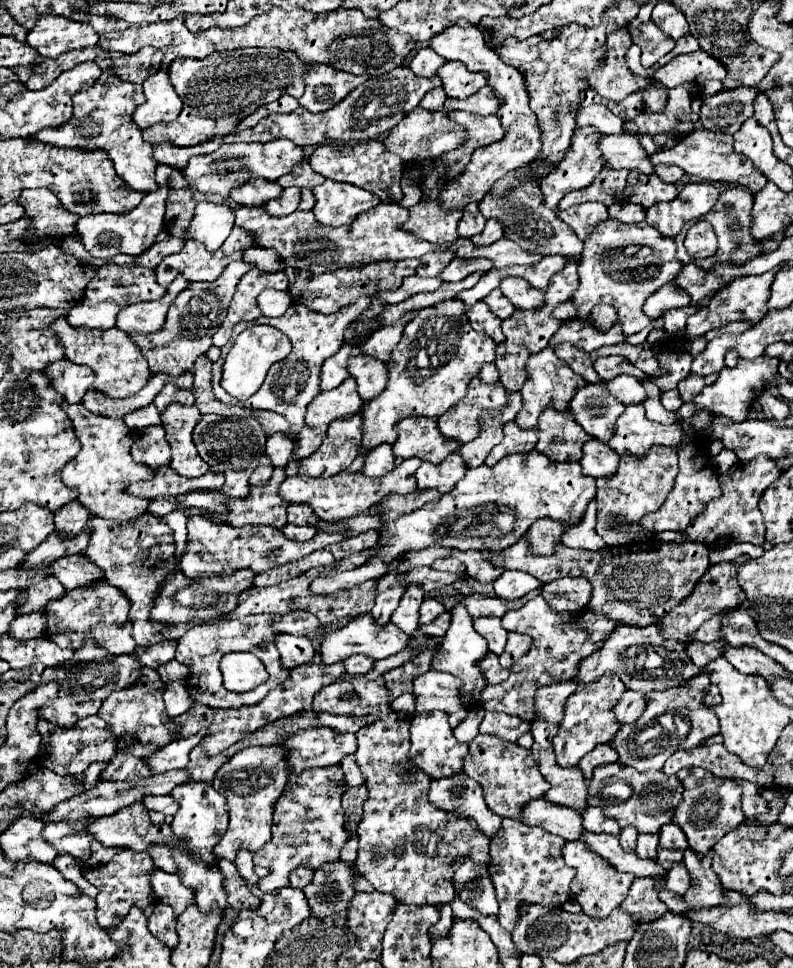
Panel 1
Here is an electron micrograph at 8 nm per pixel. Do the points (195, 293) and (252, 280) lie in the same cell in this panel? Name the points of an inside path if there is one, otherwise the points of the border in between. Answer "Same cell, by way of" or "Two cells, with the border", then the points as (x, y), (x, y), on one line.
Two cells, with the border (220, 328), (224, 323), (225, 317), (228, 315), (231, 299), (233, 299), (237, 292), (237, 285), (241, 277), (247, 271), (250, 271), (252, 267)

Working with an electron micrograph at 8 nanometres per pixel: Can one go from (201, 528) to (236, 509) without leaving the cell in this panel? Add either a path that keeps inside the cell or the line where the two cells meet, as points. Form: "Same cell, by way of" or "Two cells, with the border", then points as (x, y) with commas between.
Two cells, with the border (188, 520), (194, 516), (201, 516), (216, 522), (228, 523), (233, 525), (233, 527), (265, 524), (282, 530)

